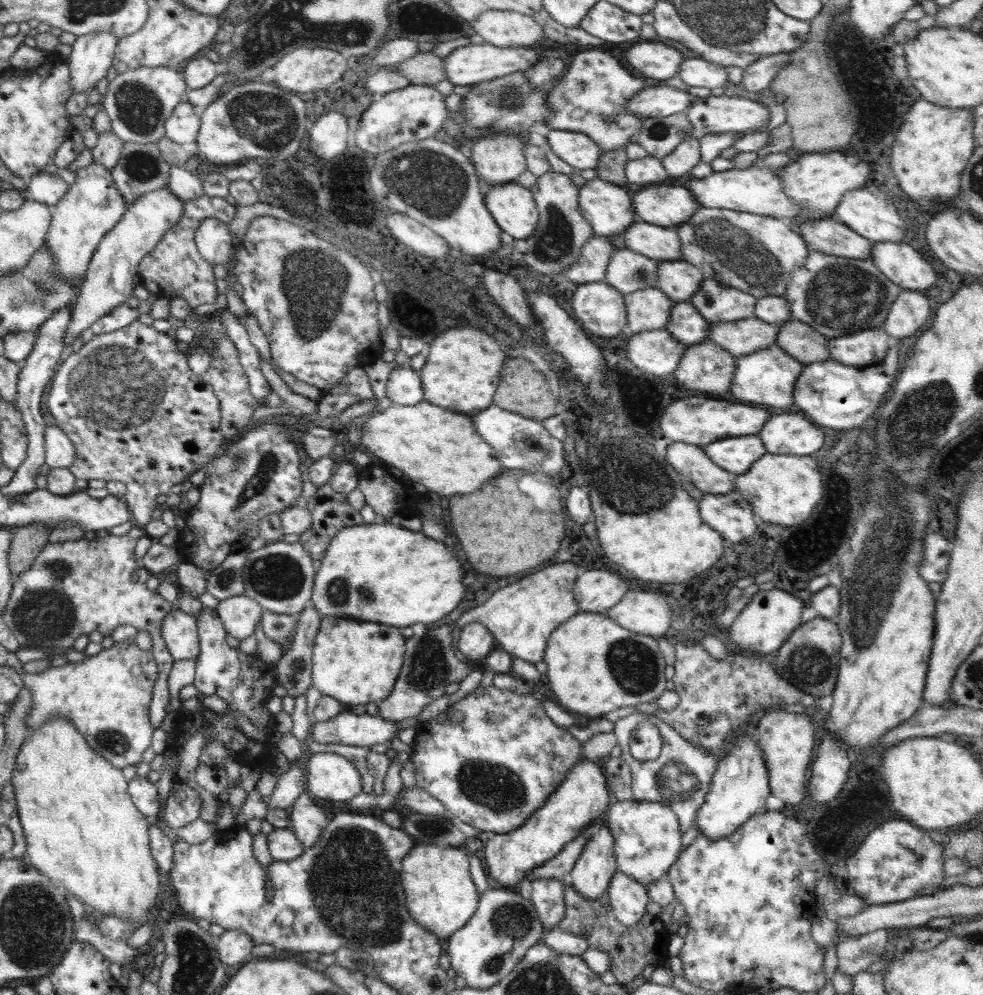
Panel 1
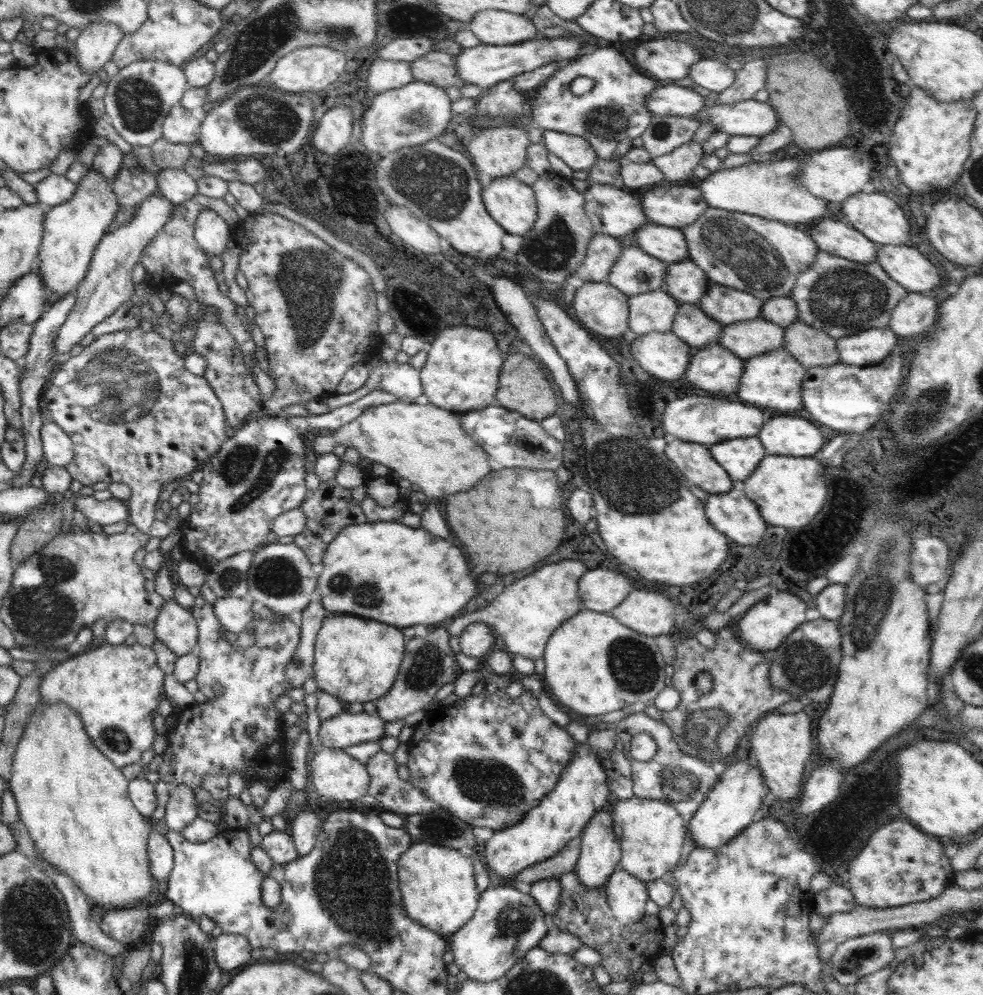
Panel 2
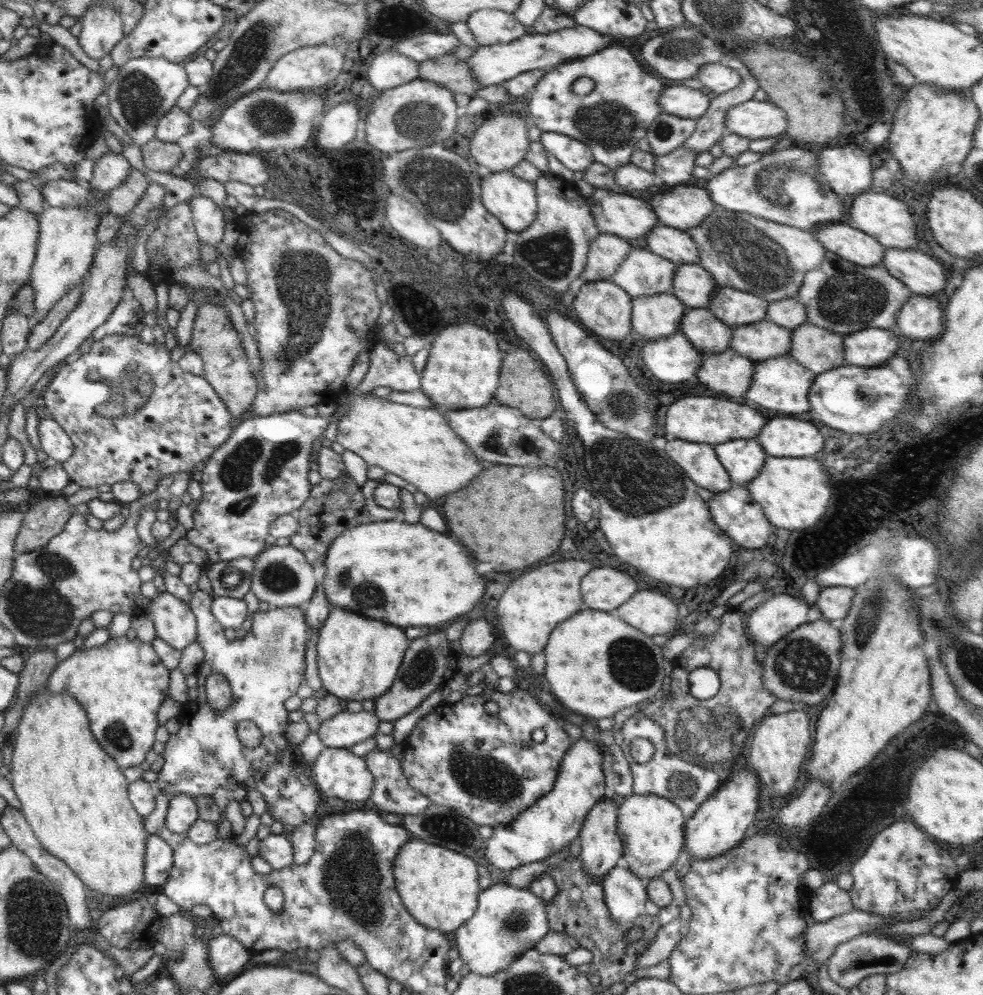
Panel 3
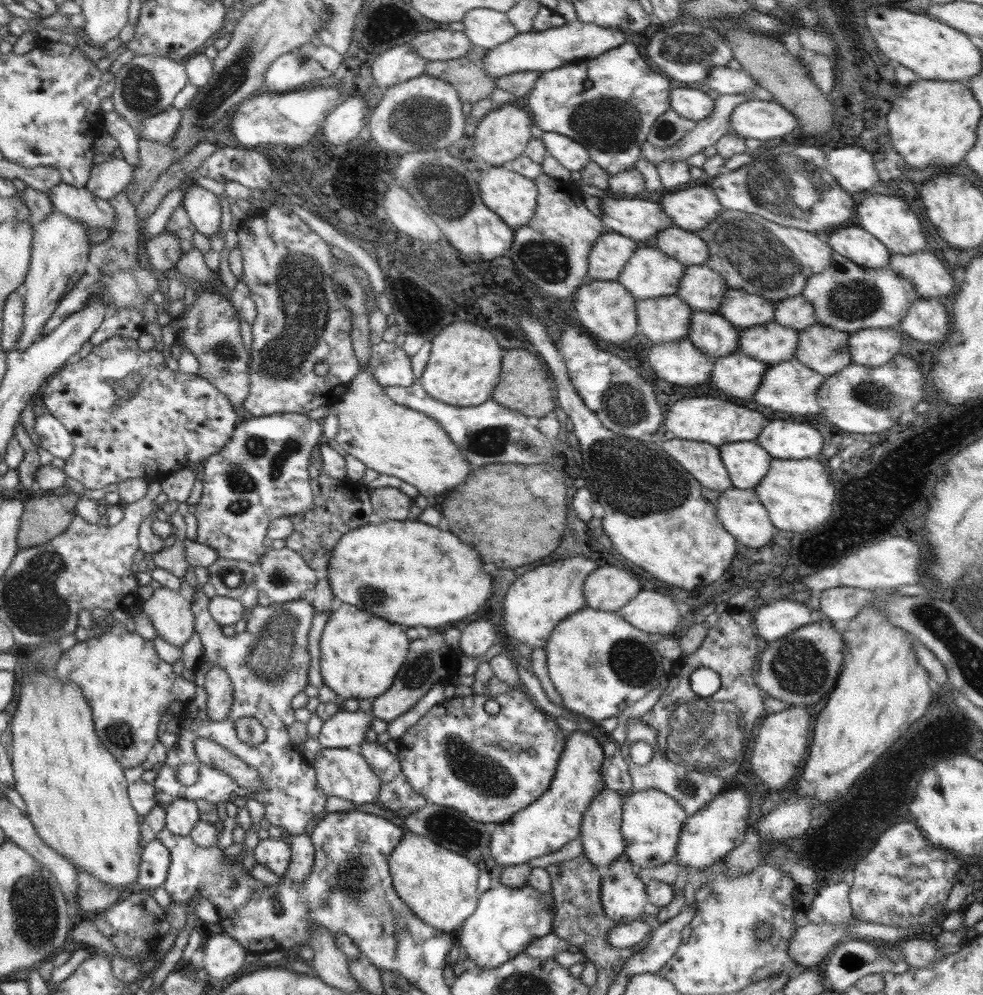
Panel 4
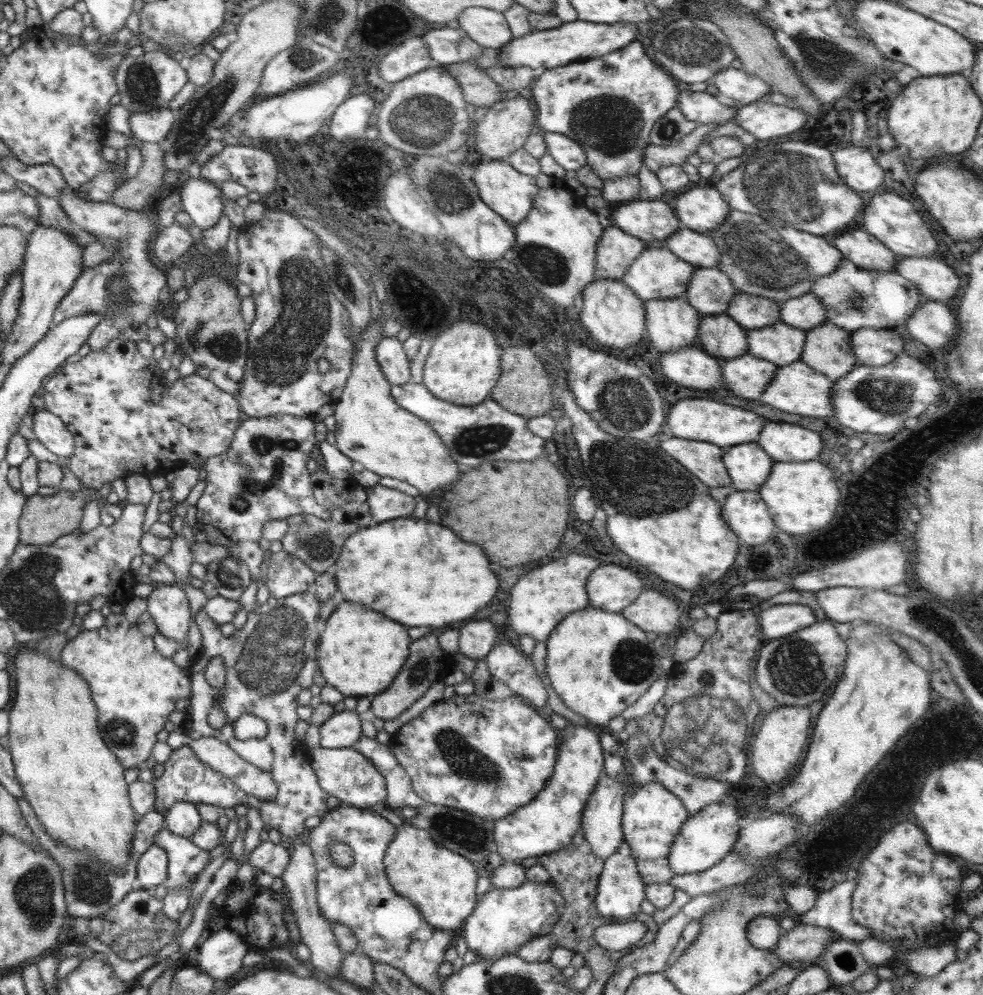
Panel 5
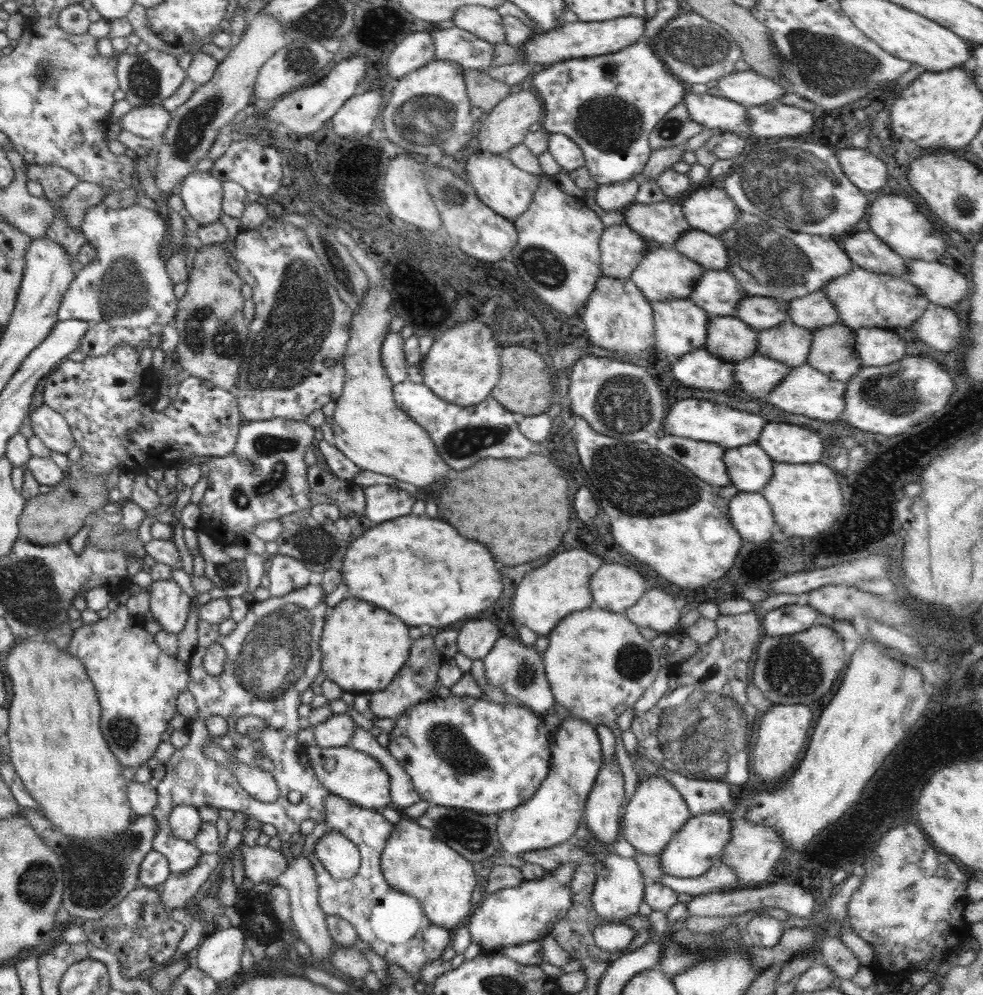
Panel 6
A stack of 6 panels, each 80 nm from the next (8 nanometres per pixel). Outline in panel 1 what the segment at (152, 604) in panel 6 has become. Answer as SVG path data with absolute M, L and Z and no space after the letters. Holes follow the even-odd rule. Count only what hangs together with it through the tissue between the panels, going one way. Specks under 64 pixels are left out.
M172 609L164 617L161 633L174 660L196 659L199 655L197 620L182 609Z

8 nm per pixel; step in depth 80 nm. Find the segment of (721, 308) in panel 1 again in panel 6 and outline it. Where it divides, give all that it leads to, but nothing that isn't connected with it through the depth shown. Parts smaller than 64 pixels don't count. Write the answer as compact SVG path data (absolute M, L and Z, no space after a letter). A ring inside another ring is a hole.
M747 295L736 307L736 317L752 330L762 331L789 321L788 301L782 299Z

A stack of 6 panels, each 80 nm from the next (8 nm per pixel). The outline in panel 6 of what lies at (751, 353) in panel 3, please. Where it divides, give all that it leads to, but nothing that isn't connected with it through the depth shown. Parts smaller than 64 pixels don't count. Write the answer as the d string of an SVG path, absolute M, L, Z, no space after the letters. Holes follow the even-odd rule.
M785 321L779 326L755 333L757 353L791 368L807 362L810 345L812 345L810 330Z

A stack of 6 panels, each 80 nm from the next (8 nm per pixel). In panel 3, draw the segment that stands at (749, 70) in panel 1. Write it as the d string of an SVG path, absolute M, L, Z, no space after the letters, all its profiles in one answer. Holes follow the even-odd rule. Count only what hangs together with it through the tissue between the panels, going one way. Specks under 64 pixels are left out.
M751 72L742 78L738 86L717 94L714 99L710 100L708 110L697 119L694 132L683 142L683 146L696 152L706 152L725 134L731 133L731 130L727 129L725 125L726 111L730 110L732 106L754 98L756 90L759 89L759 82Z

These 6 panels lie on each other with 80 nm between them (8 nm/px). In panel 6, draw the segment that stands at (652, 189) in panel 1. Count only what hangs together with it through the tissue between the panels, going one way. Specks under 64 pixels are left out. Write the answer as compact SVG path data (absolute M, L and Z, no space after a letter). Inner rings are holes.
M702 186L680 202L680 205L692 229L717 237L738 220L741 212L730 195L718 187Z

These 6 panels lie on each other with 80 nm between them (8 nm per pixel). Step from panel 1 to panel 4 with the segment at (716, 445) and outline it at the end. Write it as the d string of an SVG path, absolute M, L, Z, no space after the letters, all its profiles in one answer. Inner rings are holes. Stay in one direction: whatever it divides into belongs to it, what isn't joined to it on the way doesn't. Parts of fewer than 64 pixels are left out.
M755 441L729 442L718 448L733 487L753 489L766 476L771 457Z

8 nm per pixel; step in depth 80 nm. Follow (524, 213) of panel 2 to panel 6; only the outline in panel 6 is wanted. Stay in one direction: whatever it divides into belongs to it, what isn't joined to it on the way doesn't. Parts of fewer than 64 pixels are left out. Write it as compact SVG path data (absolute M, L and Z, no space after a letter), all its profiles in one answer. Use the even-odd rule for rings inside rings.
M482 150L469 153L467 161L461 165L460 170L474 187L477 197L496 214L500 214L500 216L511 221L528 210L541 179L539 175L514 166L514 163L510 162L510 159L505 156L485 153Z

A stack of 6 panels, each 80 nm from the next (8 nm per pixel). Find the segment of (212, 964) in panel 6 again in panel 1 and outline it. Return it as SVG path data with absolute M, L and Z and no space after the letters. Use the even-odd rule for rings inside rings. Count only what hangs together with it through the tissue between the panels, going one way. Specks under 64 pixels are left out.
M224 930L224 933L218 938L216 950L224 964L236 966L236 964L246 962L254 945L250 935L244 931Z

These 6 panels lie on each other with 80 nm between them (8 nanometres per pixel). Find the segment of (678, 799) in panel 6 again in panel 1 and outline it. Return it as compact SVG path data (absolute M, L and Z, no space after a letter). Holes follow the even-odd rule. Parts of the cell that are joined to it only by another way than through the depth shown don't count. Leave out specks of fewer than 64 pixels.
M634 799L613 801L603 819L610 834L615 838L617 871L645 886L666 877L682 851L680 824L669 807L658 802Z

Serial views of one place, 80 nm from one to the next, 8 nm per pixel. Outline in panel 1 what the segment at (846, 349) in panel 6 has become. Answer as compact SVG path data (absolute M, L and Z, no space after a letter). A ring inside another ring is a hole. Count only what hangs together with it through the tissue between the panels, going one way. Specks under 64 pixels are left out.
M791 319L778 326L776 345L802 365L831 358L828 339L805 323Z

